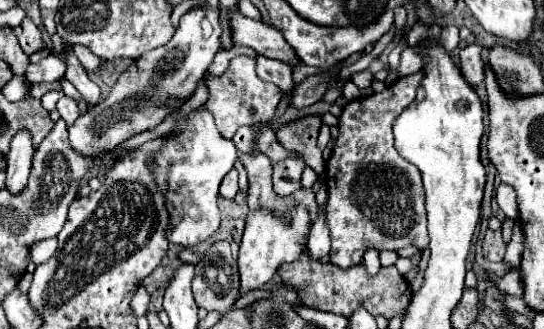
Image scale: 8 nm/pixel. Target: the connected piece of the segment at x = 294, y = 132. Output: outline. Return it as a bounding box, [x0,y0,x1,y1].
[276,115,324,175]

